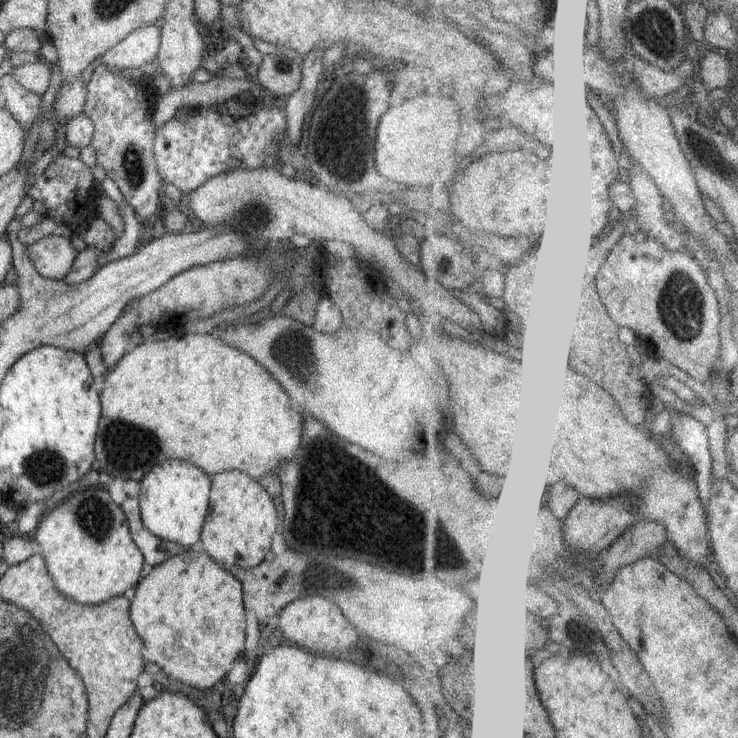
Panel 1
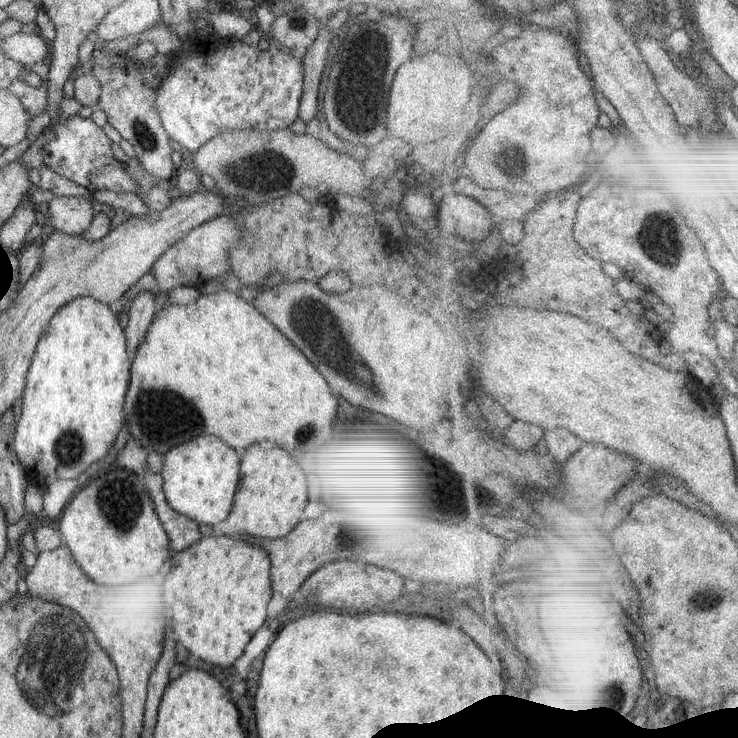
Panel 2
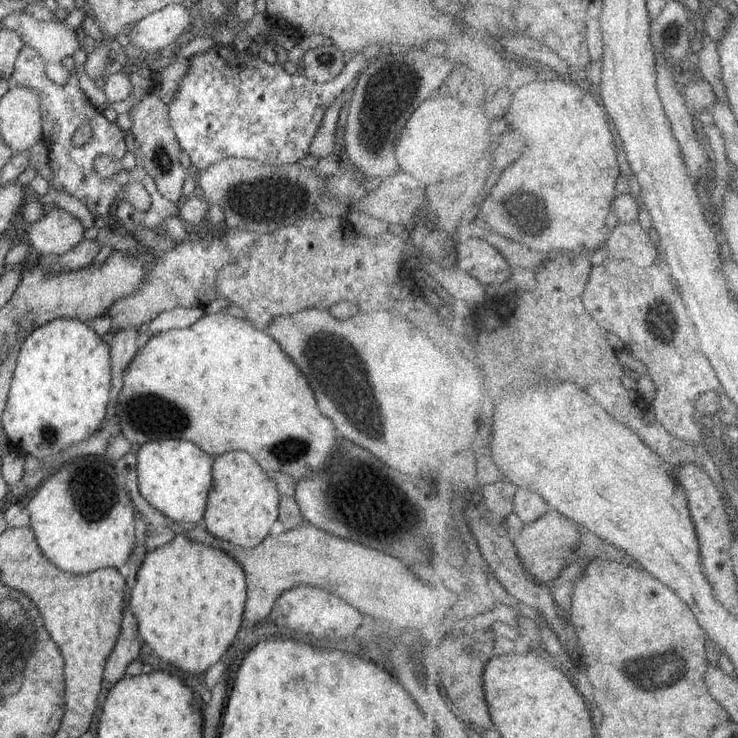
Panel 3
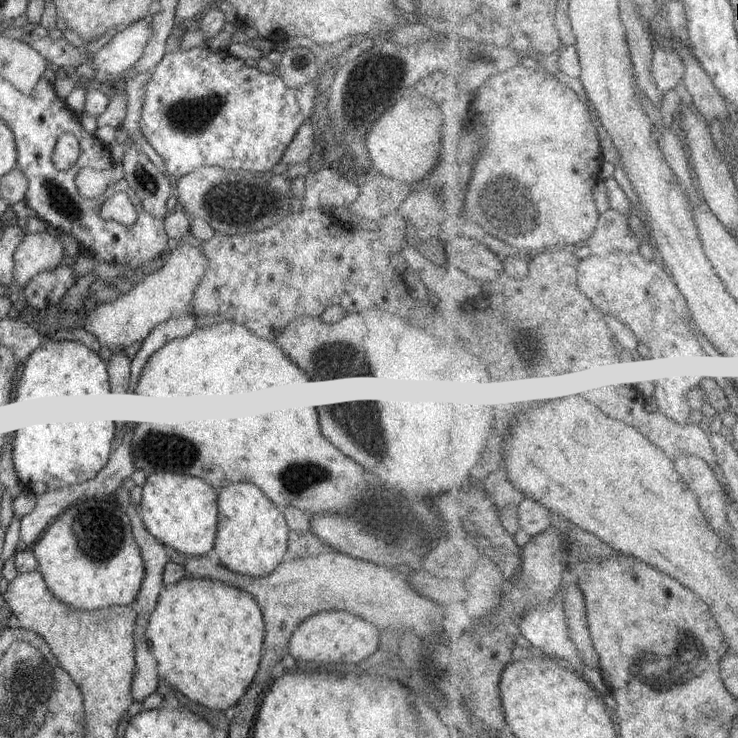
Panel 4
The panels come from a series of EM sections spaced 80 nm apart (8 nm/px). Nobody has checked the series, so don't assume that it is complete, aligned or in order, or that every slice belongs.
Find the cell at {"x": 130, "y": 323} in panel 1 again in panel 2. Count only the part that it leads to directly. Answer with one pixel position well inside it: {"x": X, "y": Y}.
{"x": 140, "y": 312}

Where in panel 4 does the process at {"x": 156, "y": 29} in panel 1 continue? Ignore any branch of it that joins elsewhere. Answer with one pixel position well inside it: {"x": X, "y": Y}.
{"x": 122, "y": 51}

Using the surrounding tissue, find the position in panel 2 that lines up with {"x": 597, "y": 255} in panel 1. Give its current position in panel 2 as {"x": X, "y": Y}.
{"x": 571, "y": 198}

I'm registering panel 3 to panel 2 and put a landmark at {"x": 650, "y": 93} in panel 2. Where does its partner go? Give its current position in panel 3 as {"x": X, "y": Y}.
{"x": 675, "y": 165}

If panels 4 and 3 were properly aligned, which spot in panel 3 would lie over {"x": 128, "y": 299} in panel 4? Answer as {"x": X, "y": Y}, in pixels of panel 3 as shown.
{"x": 136, "y": 286}

